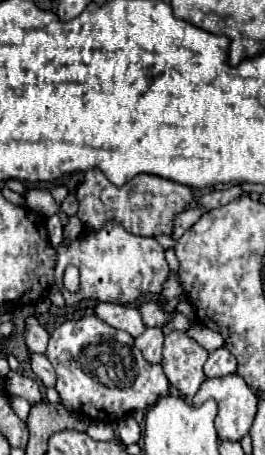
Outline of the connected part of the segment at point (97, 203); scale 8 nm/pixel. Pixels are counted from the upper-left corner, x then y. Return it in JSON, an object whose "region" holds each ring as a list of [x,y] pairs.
{"region":[[[90,169],[84,173],[84,183],[76,191],[78,197],[78,217],[84,227],[96,229],[102,227],[108,219],[120,223],[132,235],[142,237],[158,237],[158,235],[172,235],[174,219],[186,207],[194,203],[194,193],[190,187],[174,183],[170,179],[158,175],[136,175],[122,187],[112,185],[100,169]]]}

